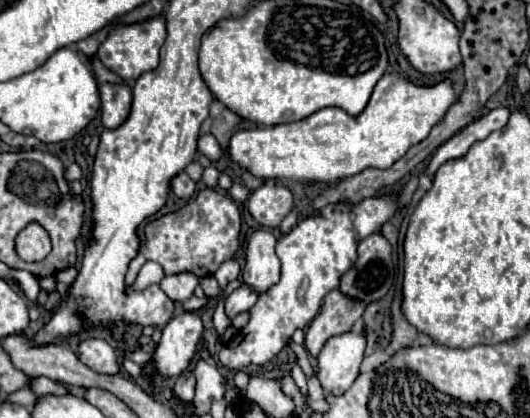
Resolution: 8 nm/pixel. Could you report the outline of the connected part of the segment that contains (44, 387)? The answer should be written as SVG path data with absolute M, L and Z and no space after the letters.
M34 378L32 380L32 386L30 386L38 396L66 396L68 390L60 384L60 382L54 382L50 378Z

